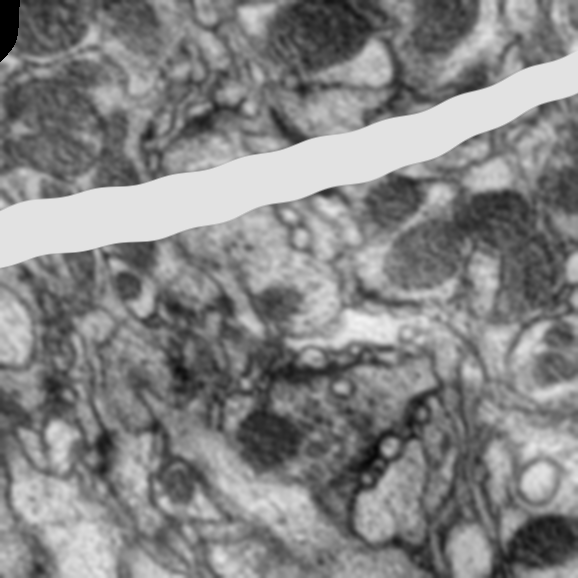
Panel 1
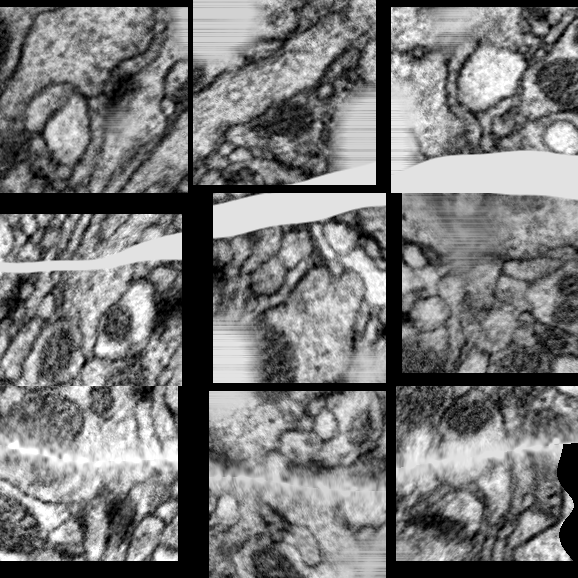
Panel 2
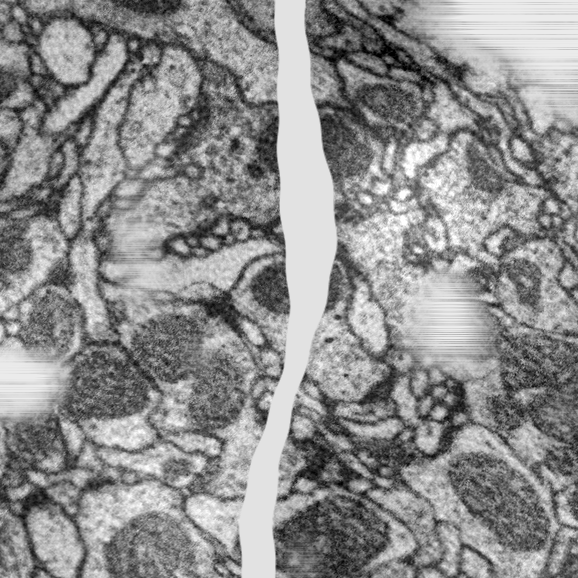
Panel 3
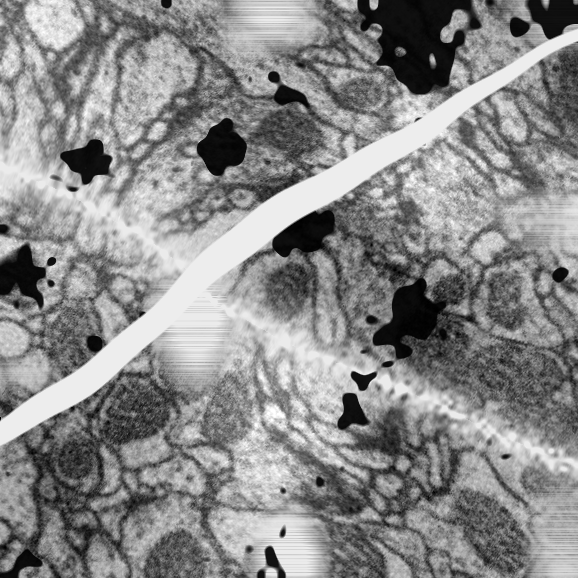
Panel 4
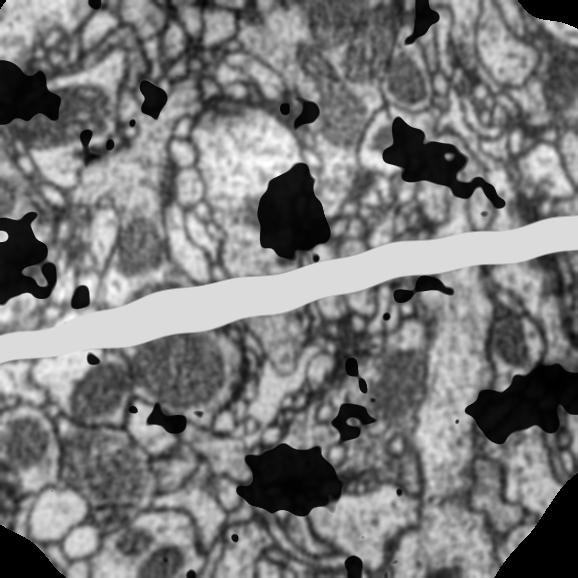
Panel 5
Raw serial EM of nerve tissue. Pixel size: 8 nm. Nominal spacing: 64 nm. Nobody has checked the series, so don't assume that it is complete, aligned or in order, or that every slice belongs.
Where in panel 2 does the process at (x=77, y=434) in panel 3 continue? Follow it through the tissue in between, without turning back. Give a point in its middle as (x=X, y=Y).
(x=497, y=487)

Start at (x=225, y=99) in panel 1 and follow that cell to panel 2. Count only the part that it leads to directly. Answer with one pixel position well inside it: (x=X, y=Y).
(x=415, y=390)

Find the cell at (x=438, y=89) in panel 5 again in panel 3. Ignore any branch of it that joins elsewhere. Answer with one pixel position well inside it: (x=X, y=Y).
(x=569, y=277)

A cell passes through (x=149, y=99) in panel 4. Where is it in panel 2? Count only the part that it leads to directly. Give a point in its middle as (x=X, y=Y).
(x=416, y=89)

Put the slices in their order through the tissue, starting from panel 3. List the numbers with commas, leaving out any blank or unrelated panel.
3, 4, 1, 5, 2

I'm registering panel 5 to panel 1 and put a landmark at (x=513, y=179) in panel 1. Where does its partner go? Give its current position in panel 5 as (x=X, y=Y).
(x=66, y=381)

